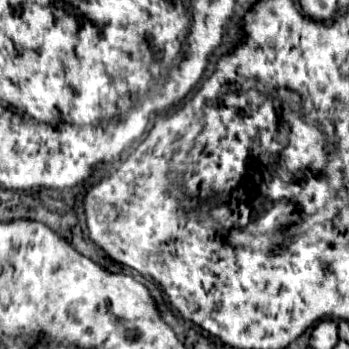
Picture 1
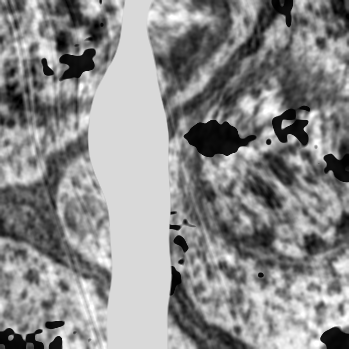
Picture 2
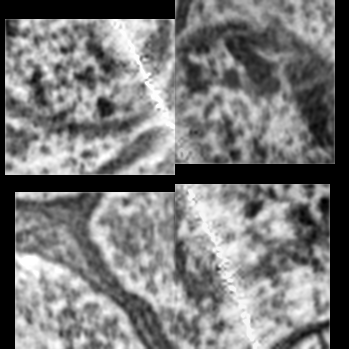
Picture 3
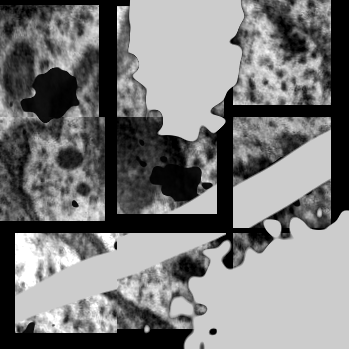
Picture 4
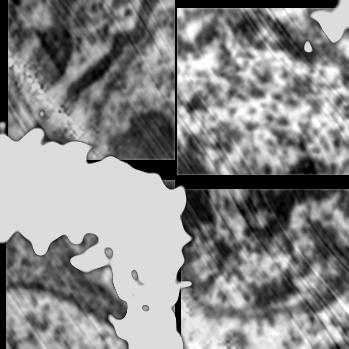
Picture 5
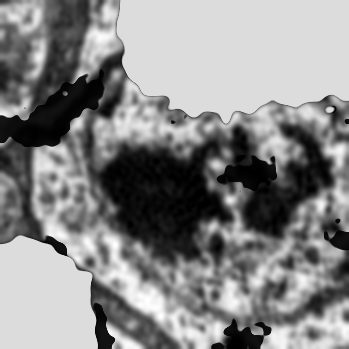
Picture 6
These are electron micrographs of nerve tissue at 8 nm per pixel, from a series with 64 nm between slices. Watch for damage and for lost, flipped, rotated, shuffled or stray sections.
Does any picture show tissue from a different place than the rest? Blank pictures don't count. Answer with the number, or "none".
none

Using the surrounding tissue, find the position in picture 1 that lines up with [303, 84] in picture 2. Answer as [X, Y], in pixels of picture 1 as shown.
[281, 83]

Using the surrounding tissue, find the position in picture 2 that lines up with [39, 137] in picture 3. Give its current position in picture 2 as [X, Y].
[12, 108]

